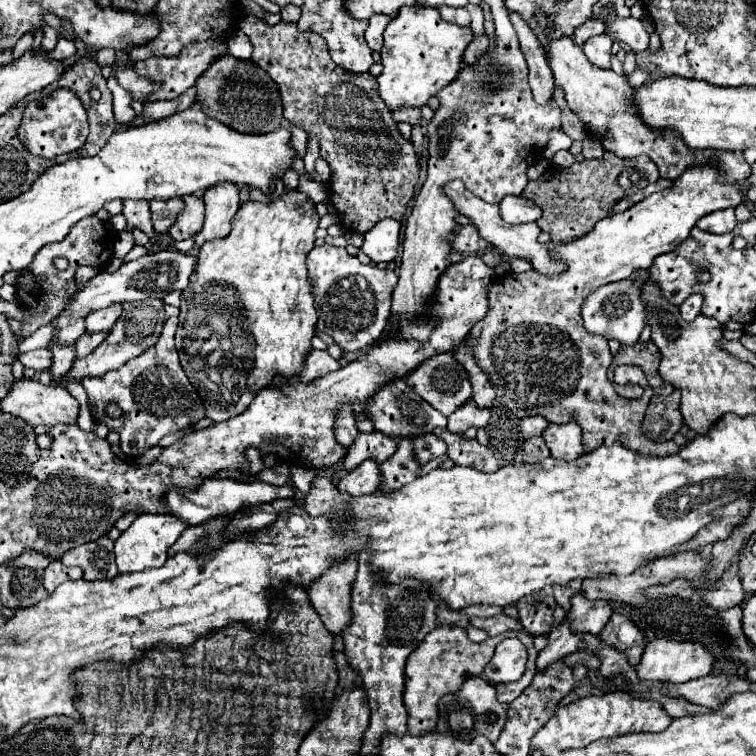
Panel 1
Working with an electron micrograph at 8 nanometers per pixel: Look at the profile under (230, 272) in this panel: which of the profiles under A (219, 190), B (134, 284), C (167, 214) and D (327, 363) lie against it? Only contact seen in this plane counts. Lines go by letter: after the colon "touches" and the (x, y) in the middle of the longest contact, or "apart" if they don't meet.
A: touches (228, 232)
B: touches (192, 276)
C: apart
D: touches (303, 362)

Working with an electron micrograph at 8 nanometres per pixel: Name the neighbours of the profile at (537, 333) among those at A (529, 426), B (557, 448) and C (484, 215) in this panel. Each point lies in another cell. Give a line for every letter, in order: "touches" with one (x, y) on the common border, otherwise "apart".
A: touches (536, 414)
B: touches (578, 425)
C: touches (559, 273)

